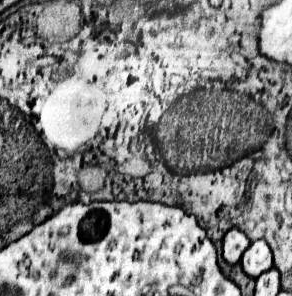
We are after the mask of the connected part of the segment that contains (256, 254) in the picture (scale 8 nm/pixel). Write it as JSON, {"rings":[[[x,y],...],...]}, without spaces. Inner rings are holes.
{"rings":[[[263,239],[253,241],[253,243],[245,249],[245,253],[243,253],[243,257],[241,257],[241,267],[243,267],[243,271],[245,271],[249,277],[253,277],[253,279],[257,279],[261,273],[269,271],[269,269],[273,267],[273,257],[271,257],[269,245],[267,245]]]}

